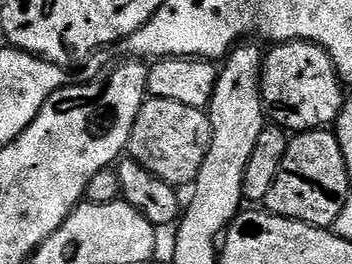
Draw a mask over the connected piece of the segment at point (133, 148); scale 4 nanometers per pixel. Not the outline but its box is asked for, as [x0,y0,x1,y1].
[127,98,213,186]

